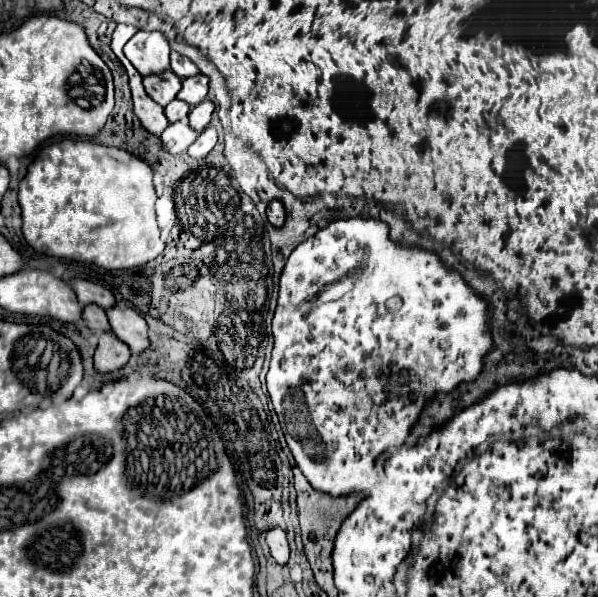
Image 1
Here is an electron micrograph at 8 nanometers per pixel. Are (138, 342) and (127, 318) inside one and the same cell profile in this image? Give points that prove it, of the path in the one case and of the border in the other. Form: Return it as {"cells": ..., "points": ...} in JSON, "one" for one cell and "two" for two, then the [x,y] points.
{"cells":"one","points":[[130,330]]}

